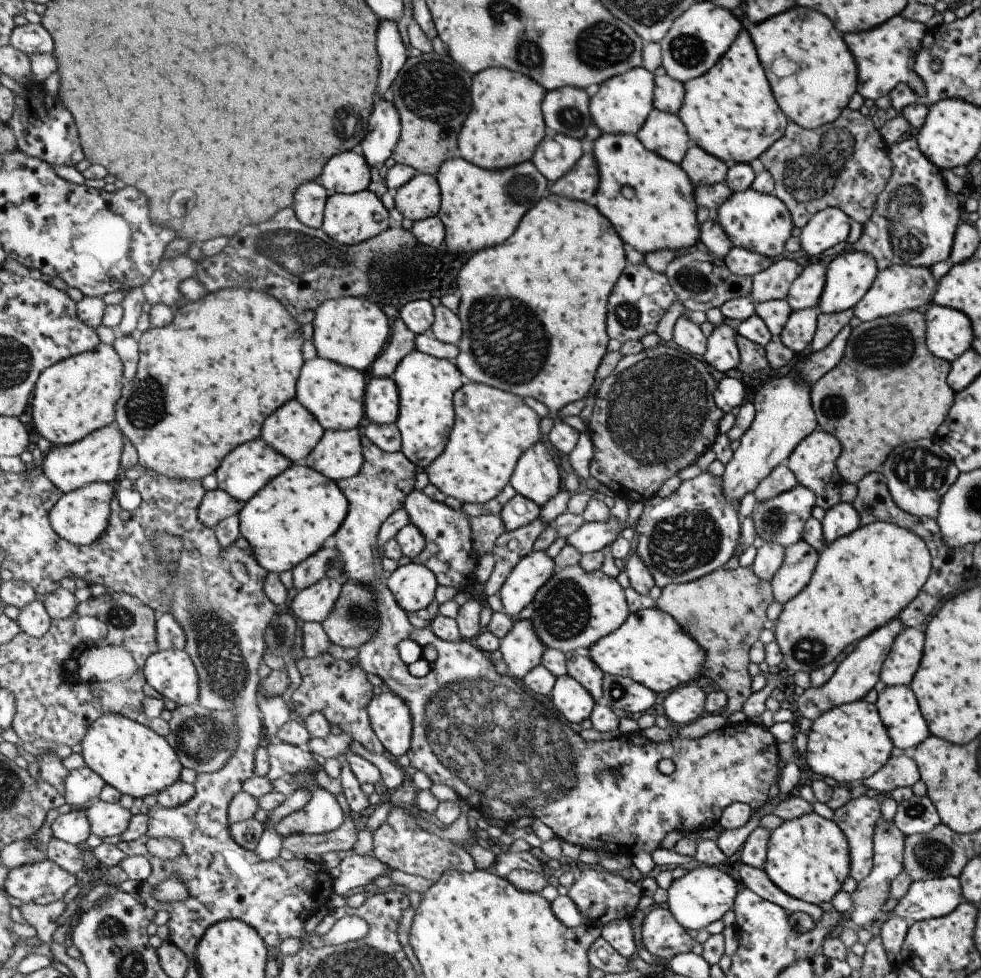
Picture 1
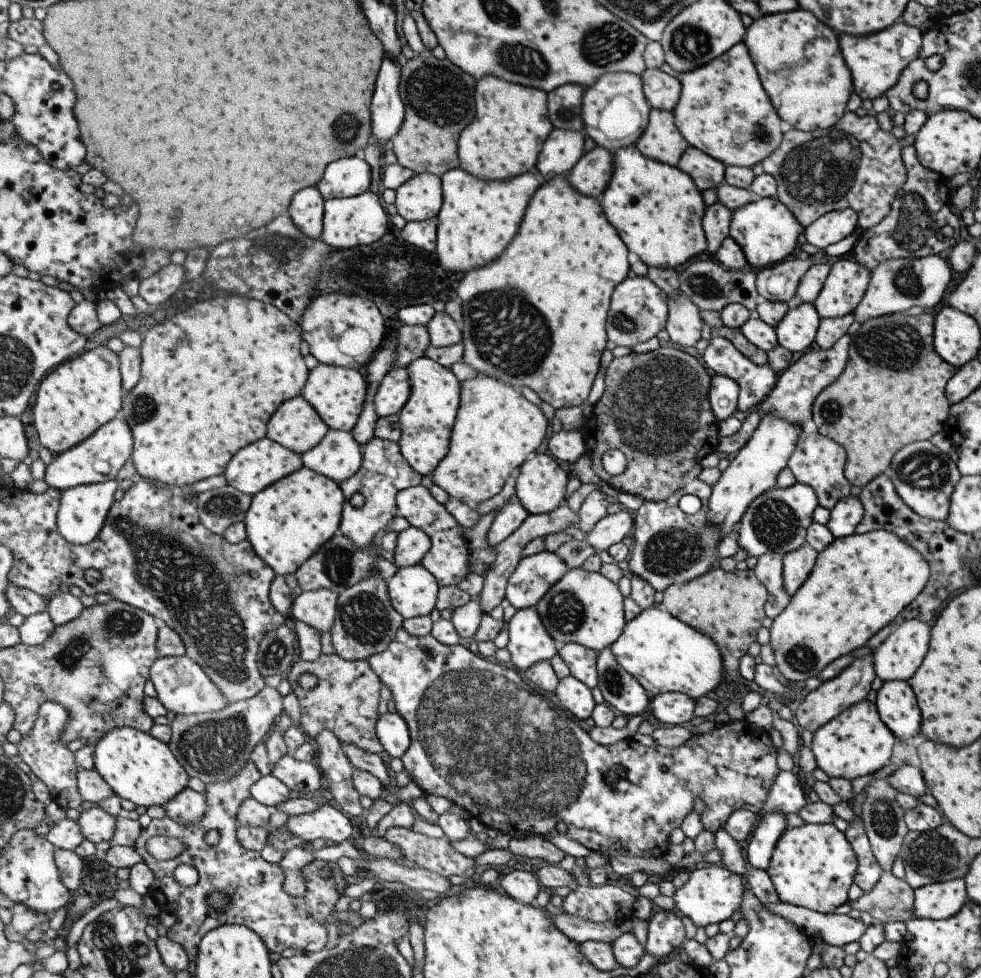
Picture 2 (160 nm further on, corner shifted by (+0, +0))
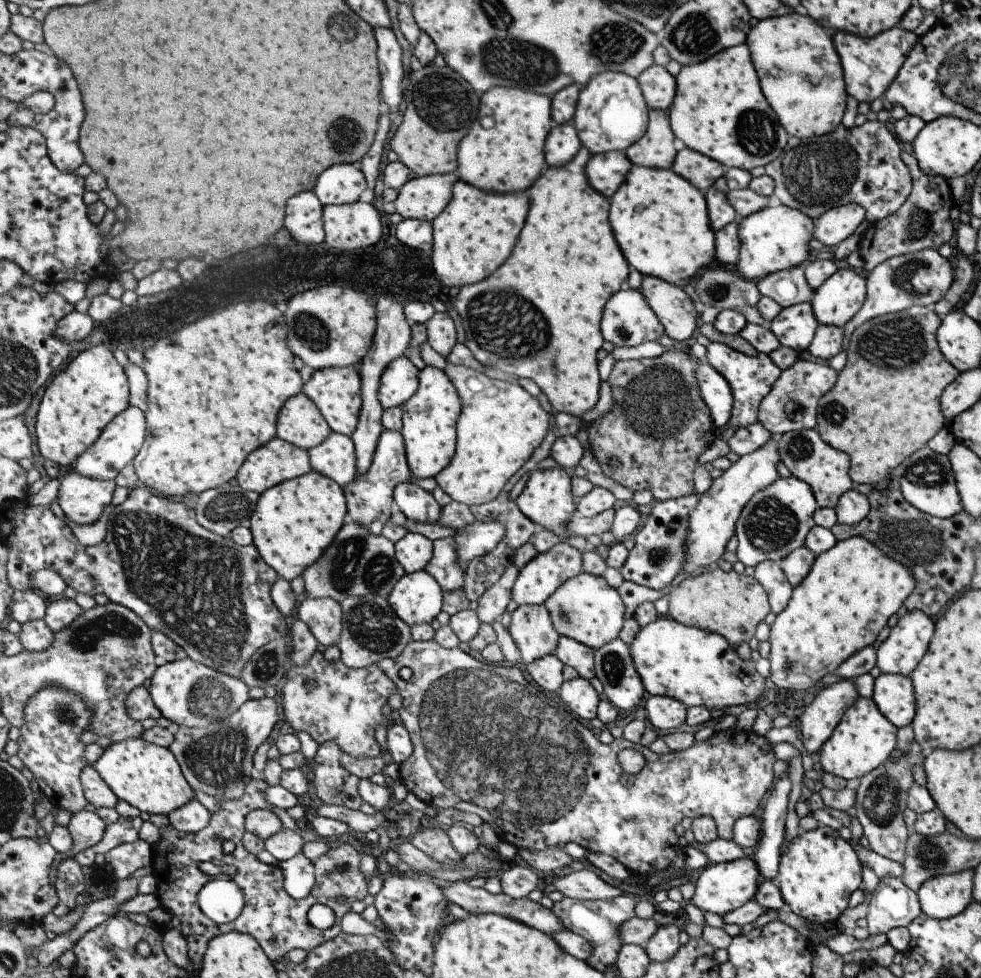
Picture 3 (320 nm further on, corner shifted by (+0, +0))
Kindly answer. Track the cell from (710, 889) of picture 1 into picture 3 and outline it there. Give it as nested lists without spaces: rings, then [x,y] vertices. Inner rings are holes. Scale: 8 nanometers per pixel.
[[[743,856],[733,862],[711,864],[697,878],[693,897],[690,898],[691,904],[703,912],[710,912],[721,917],[754,899],[760,879],[760,872],[753,864],[751,857]]]

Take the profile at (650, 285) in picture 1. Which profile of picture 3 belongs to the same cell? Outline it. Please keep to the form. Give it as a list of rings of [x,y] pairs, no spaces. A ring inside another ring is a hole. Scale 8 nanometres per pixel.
[[[626,286],[606,306],[601,327],[605,341],[614,347],[639,346],[643,342],[659,340],[663,334],[666,334],[665,326],[649,306],[641,288],[633,290]]]

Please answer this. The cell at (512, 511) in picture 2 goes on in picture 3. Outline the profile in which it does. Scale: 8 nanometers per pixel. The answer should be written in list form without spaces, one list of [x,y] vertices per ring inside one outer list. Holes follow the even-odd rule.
[[[499,520],[494,522],[476,521],[458,530],[454,536],[459,548],[459,562],[467,569],[469,562],[493,552],[504,541],[508,527]]]

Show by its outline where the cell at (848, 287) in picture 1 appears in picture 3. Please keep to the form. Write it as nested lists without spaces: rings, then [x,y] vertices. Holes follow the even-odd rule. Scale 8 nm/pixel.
[[[835,270],[810,298],[811,311],[818,324],[843,327],[861,308],[865,279],[855,270]]]

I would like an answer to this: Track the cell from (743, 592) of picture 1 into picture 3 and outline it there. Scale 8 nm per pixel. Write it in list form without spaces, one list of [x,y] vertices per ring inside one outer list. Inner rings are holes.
[[[707,570],[699,576],[686,578],[669,592],[668,616],[686,626],[719,634],[730,647],[735,648],[737,644],[747,643],[753,638],[757,622],[770,612],[766,593],[755,578],[733,570]]]

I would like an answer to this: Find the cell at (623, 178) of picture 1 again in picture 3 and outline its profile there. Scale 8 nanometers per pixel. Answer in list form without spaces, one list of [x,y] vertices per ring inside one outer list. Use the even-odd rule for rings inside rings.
[[[635,164],[623,186],[610,199],[609,220],[620,248],[628,262],[643,276],[661,278],[670,284],[683,287],[701,274],[713,260],[713,232],[709,226],[707,200],[699,188],[672,169],[648,168]]]

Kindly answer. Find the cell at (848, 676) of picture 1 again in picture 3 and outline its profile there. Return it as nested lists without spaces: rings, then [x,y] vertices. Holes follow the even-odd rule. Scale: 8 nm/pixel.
[[[841,679],[825,688],[817,687],[814,696],[799,716],[801,743],[809,755],[819,751],[845,710],[860,697],[853,679]]]

